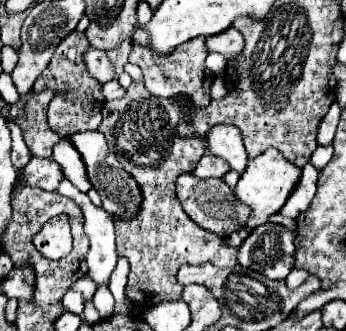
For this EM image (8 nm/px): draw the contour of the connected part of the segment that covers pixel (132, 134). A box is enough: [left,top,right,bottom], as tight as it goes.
[98,84,238,310]

